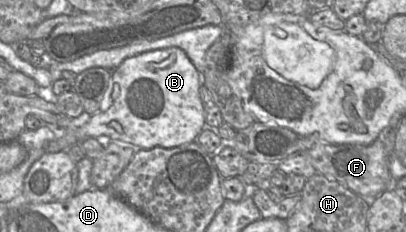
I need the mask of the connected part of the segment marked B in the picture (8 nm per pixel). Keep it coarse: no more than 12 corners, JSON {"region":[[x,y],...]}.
{"region":[[182,49],[127,58],[75,136],[137,149],[196,141],[199,72]]}

